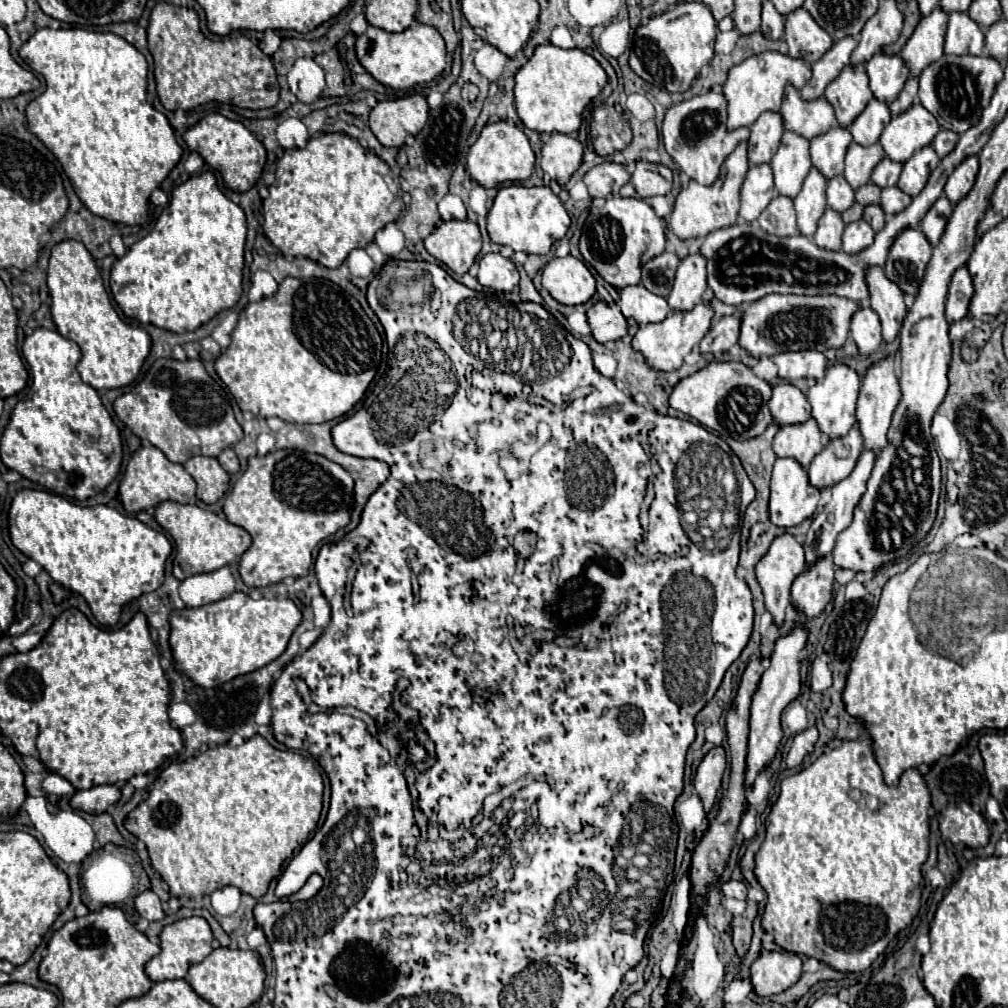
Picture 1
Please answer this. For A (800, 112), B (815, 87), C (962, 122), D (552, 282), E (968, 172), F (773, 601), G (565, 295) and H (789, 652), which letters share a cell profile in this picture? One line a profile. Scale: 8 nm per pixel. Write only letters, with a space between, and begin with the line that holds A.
A
B
C
D G
E
F
H

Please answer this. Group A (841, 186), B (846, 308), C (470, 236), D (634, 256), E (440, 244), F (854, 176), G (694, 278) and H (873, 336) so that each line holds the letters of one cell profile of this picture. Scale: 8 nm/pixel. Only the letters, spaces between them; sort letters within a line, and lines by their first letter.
A
B
C E
D
F
G
H

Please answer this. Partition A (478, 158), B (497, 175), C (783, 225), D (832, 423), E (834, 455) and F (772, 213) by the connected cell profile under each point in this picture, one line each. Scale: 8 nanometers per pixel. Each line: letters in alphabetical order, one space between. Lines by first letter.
A B
C F
D
E

